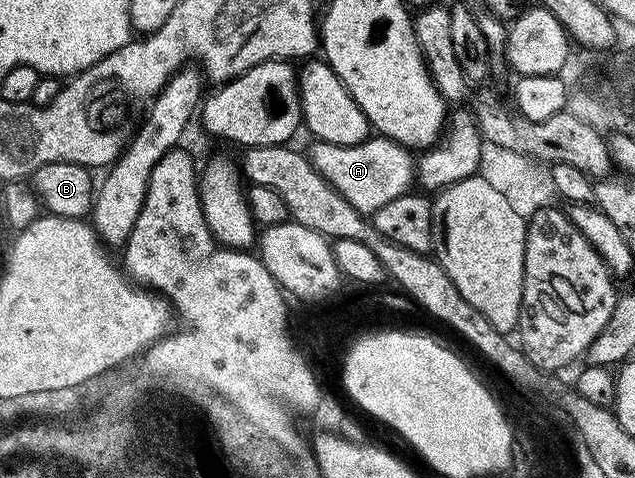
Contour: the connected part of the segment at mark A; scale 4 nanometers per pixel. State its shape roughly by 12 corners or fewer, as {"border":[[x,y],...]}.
{"border":[[316,140],[311,165],[364,215],[408,192],[412,150]]}

